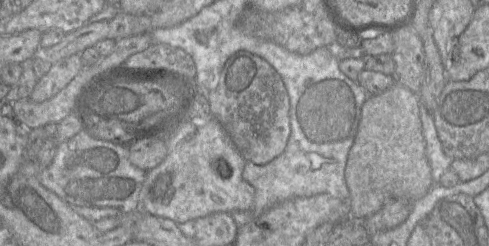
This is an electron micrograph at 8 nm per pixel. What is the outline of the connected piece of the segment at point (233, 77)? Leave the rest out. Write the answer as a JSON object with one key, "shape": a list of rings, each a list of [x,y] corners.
{"shape":[[[245,50],[234,53],[208,100],[213,118],[224,127],[246,162],[266,165],[284,152],[291,133],[290,100],[281,76],[265,59]]]}

